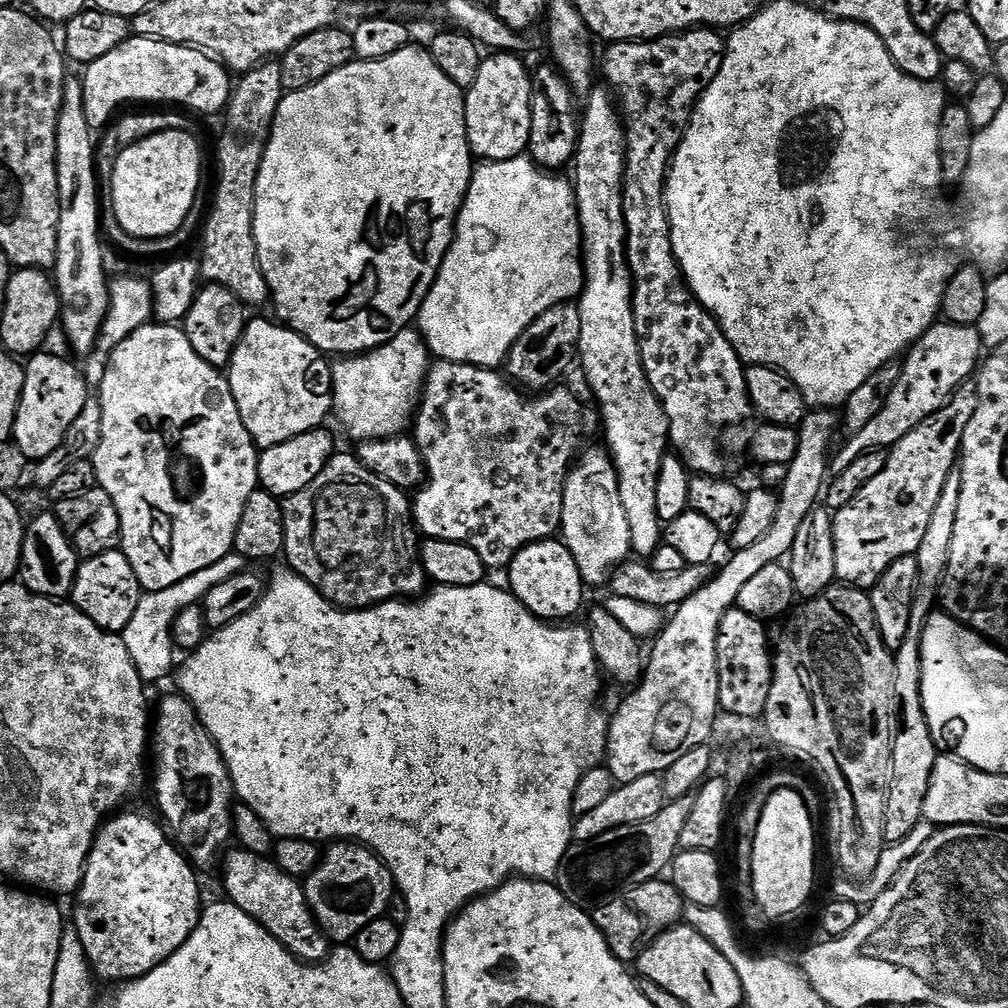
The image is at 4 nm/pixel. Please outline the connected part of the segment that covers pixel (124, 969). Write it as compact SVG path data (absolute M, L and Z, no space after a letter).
M121 811L100 825L84 866L84 881L80 883L75 897L74 927L80 935L88 967L99 979L101 976L104 980L119 982L137 980L175 954L198 926L202 911L197 869L190 863L189 857L174 846L171 839L164 840L165 829L160 829L150 817L128 811Z

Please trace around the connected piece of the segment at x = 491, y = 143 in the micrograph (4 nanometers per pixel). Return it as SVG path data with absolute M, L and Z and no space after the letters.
M510 52L488 54L480 61L478 78L466 90L466 130L473 157L481 161L509 160L527 153L530 142L530 68L519 55Z

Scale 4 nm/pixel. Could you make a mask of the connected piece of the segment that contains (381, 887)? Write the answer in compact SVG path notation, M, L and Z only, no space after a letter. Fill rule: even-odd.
M332 842L323 849L320 865L303 877L304 893L310 910L316 915L320 931L329 941L344 946L370 922L387 913L394 893L394 881L388 867L370 848L359 842Z

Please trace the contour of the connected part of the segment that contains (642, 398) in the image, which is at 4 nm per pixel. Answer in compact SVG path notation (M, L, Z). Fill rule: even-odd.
M596 86L588 93L586 101L582 106L582 115L580 116L580 137L576 147L576 158L574 167L571 169L571 179L574 181L576 189L576 209L580 219L579 243L584 243L584 252L582 248L582 263L584 266L584 290L578 297L580 306L580 317L582 318L582 334L580 335L580 346L578 349L579 367L584 367L584 376L588 379L588 388L596 395L596 400L600 403L600 416L604 419L604 436L608 439L606 443L607 451L612 457L613 464L616 465L618 482L620 483L620 493L622 494L622 506L626 506L626 519L630 522L630 542L632 543L632 552L640 558L651 558L654 550L662 543L662 522L658 518L658 474L664 461L664 457L670 448L668 439L668 415L664 413L664 407L660 405L659 398L654 394L650 382L644 373L642 358L640 357L640 343L636 337L636 327L634 326L634 310L632 309L632 290L634 287L634 277L631 268L628 267L628 257L626 255L626 233L624 231L624 163L628 157L628 147L624 137L624 118L620 114L620 105L613 93L607 87Z

